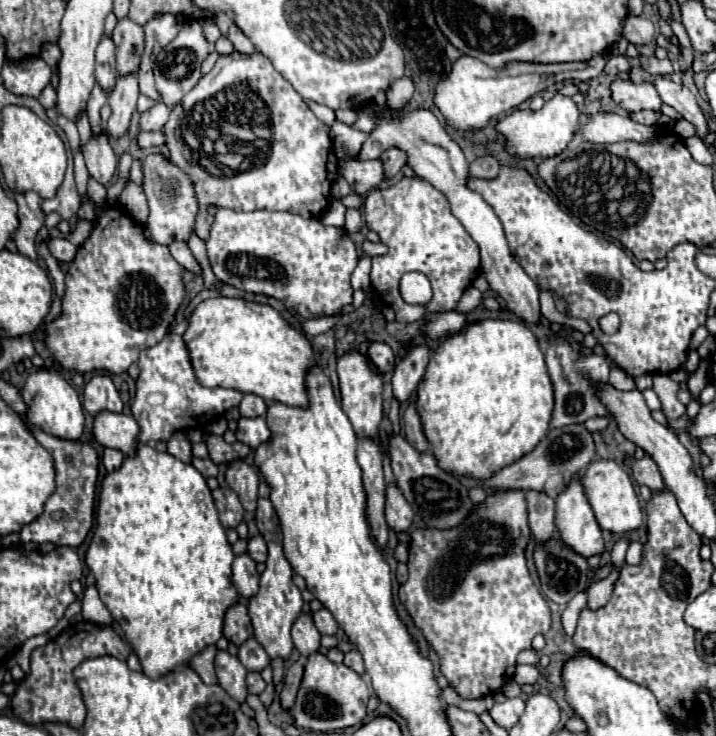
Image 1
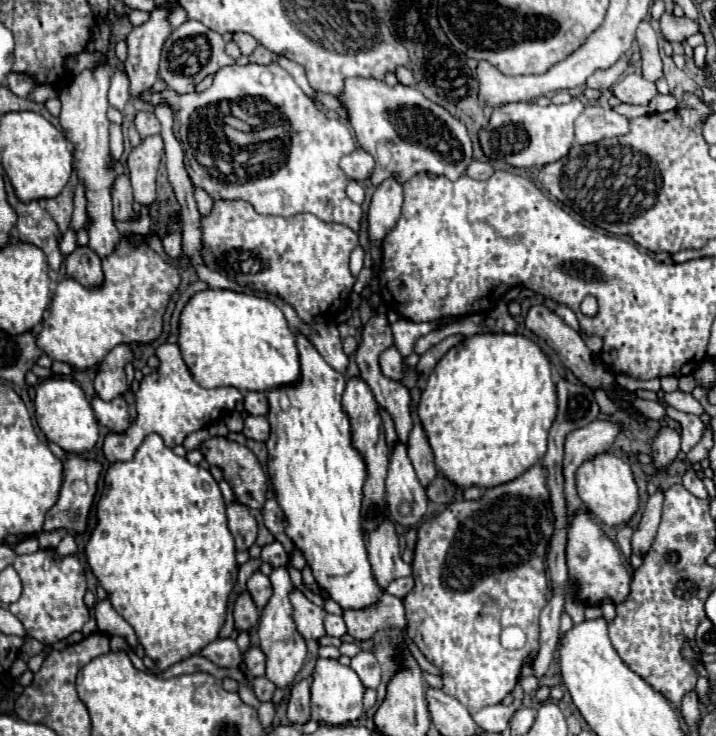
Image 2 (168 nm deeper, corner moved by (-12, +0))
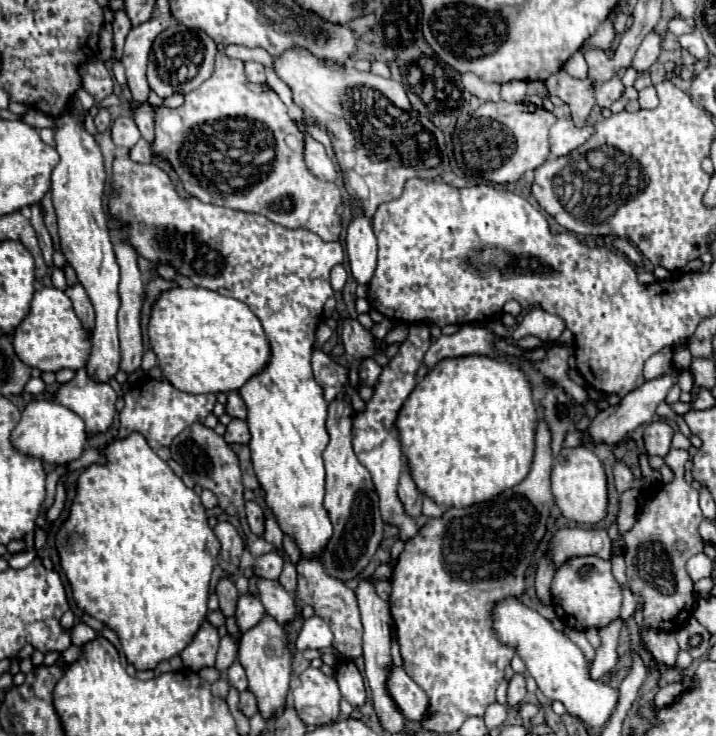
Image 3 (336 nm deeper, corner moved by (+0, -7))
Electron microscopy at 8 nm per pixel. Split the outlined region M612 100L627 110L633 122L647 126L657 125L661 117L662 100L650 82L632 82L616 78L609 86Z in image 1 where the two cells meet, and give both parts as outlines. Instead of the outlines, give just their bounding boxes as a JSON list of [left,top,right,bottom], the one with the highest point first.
[[609,78,662,113],[629,110,661,126]]

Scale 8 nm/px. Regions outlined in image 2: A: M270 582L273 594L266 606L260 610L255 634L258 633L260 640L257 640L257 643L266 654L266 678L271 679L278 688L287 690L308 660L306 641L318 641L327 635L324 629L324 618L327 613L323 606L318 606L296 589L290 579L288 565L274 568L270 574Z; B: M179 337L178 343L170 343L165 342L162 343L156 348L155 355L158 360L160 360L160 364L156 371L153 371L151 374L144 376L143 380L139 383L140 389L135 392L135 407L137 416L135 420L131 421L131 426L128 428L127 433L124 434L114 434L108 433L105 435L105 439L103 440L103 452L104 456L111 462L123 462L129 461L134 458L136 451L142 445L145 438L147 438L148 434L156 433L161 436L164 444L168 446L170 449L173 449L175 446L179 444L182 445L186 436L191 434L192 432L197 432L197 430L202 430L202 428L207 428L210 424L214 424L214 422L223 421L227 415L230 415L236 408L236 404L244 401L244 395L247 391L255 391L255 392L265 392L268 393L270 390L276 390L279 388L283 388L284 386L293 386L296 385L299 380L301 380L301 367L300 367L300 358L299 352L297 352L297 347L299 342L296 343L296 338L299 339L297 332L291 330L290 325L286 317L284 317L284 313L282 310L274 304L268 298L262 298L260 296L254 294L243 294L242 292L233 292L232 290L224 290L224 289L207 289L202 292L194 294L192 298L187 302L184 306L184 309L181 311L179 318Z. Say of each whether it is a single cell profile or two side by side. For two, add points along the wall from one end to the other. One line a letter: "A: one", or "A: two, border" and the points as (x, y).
A: two, border (295, 588), (289, 594), (289, 599), (293, 606), (292, 618), (297, 631), (305, 641)
B: two, border (177, 343), (191, 375), (203, 387), (211, 388), (232, 385), (244, 393)

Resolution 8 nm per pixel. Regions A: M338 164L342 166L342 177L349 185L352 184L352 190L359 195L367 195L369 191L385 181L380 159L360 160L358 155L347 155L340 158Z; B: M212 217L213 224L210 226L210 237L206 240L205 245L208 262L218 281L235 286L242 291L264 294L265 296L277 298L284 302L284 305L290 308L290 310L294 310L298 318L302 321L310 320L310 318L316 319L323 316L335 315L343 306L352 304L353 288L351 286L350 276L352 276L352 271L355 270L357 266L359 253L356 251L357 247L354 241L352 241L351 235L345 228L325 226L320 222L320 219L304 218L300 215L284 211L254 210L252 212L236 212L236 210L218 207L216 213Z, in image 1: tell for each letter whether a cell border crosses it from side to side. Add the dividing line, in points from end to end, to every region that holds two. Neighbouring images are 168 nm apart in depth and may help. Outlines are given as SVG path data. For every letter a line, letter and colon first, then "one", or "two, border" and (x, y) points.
A: one
B: one

